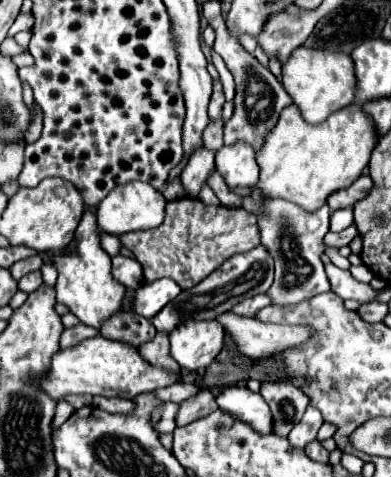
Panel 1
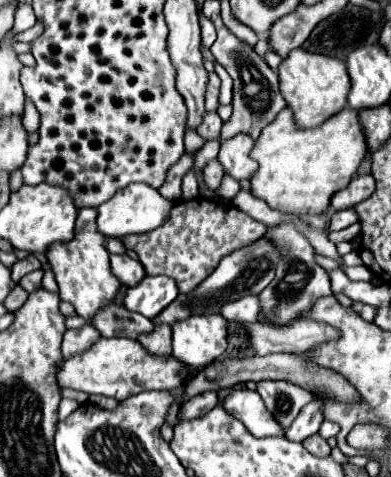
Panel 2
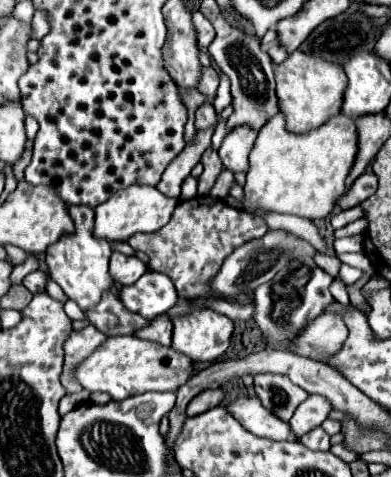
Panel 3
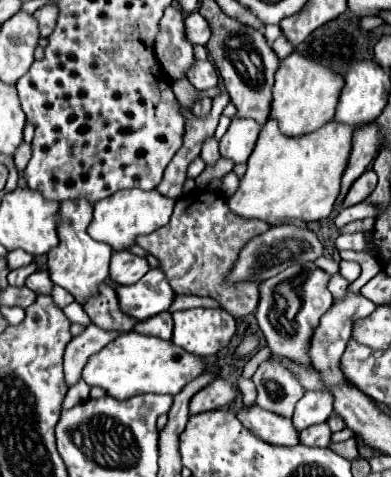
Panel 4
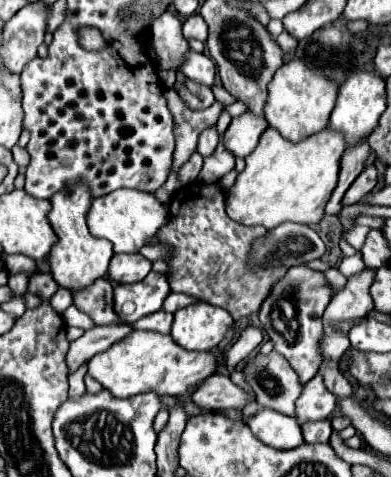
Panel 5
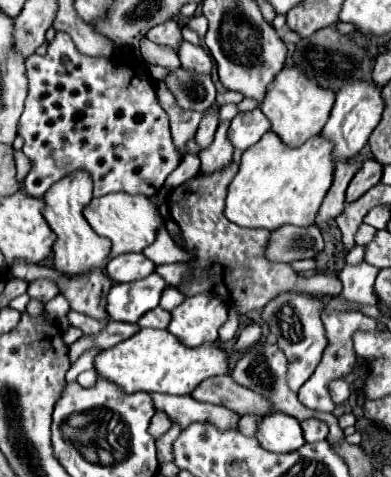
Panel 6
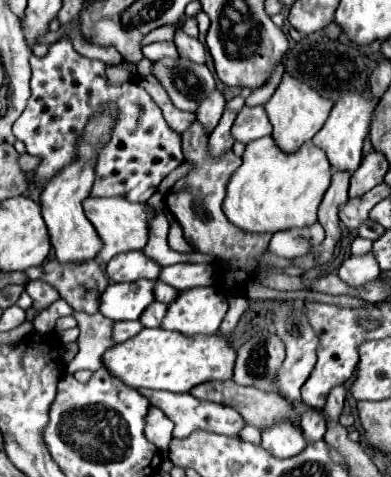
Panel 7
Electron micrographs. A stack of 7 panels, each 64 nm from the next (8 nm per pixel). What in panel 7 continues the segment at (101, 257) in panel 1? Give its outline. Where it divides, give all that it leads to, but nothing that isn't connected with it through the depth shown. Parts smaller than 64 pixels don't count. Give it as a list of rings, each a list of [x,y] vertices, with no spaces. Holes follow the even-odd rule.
[[[106,108],[92,124],[88,126],[88,132],[84,134],[84,140],[80,142],[80,160],[76,164],[70,164],[60,172],[60,176],[54,176],[46,188],[40,194],[42,204],[42,216],[50,232],[50,242],[56,252],[58,262],[70,262],[70,264],[82,264],[88,260],[94,260],[100,254],[100,248],[104,246],[100,236],[96,234],[90,220],[84,216],[82,202],[90,196],[92,184],[94,184],[94,168],[92,160],[96,158],[96,148],[108,140],[108,128],[112,128],[112,112],[114,108]]]

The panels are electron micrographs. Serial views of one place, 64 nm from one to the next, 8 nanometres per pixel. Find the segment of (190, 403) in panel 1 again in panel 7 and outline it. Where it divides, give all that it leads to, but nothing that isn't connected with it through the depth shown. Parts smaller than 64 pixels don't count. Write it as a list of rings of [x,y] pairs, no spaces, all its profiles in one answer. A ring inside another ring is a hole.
[[[232,380],[204,382],[192,388],[192,396],[198,400],[210,400],[236,408],[248,424],[256,424],[260,430],[272,426],[282,418],[296,422],[292,408],[288,408],[288,402],[282,396],[272,396],[268,392],[260,392],[258,388],[238,386]]]

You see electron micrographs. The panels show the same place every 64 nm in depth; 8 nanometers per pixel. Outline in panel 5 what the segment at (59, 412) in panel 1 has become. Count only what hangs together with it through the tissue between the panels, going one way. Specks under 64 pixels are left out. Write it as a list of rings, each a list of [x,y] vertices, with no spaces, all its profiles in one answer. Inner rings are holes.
[[[84,364],[84,368],[80,368],[80,372],[74,372],[72,376],[68,376],[68,380],[70,380],[70,392],[68,392],[68,396],[70,396],[72,400],[76,400],[76,398],[80,398],[82,394],[86,394],[84,376],[86,376],[86,364]]]

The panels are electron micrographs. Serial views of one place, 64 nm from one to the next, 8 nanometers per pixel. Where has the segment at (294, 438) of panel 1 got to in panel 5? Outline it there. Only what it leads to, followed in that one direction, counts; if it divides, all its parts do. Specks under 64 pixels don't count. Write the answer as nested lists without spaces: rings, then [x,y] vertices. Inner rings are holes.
[[[316,374],[310,382],[304,384],[304,392],[296,400],[296,420],[298,424],[318,422],[330,418],[336,408],[336,396],[324,388],[320,374]]]

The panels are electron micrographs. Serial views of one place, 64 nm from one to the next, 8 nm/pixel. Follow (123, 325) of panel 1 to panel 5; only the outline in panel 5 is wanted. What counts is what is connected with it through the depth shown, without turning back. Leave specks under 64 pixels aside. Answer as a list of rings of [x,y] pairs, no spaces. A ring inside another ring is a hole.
[[[108,278],[104,280],[96,280],[96,284],[92,284],[92,288],[88,288],[88,292],[80,292],[80,296],[74,296],[74,304],[76,308],[80,308],[82,312],[86,312],[94,324],[98,326],[108,326],[108,324],[122,324],[120,316],[114,310],[114,294],[112,294],[112,284],[108,282]]]

